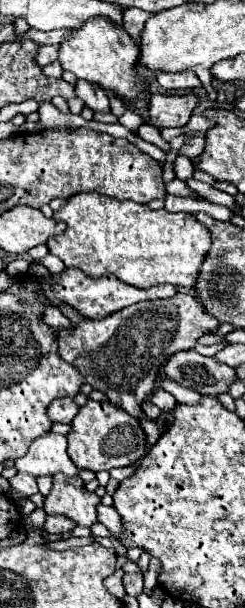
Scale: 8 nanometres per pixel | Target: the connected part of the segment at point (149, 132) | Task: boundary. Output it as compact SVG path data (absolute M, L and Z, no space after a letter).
M143 123L138 129L138 135L142 139L155 144L165 153L170 150L170 144L162 139L159 129L152 125Z

